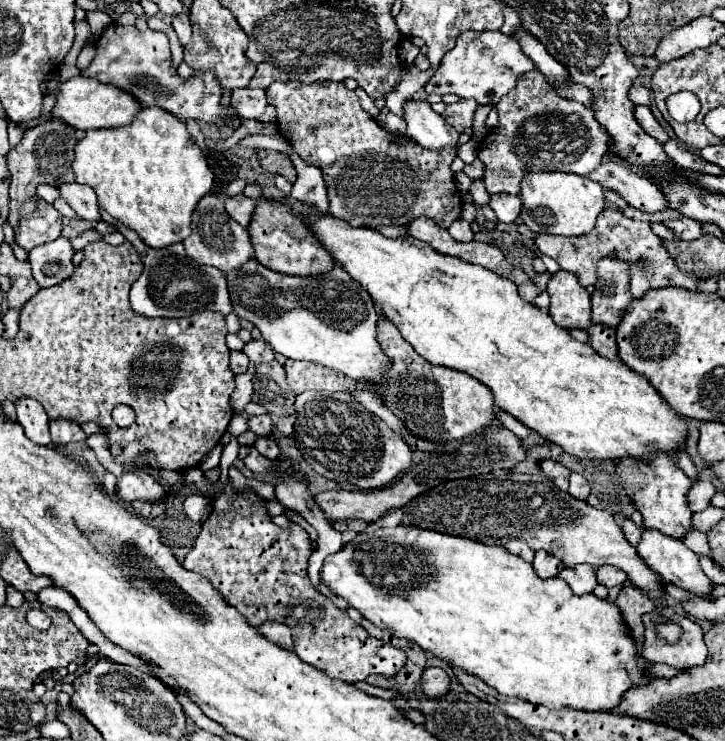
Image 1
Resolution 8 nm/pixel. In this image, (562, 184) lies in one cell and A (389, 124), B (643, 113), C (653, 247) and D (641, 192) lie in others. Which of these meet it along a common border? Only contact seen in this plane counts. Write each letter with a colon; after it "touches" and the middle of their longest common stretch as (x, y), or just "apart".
A: apart
B: apart
C: touches (575, 235)
D: touches (597, 183)

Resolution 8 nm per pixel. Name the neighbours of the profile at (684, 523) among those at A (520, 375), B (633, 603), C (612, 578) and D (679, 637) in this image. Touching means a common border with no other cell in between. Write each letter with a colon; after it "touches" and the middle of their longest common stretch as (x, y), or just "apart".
A: touches (644, 461)
B: apart
C: apart
D: apart

